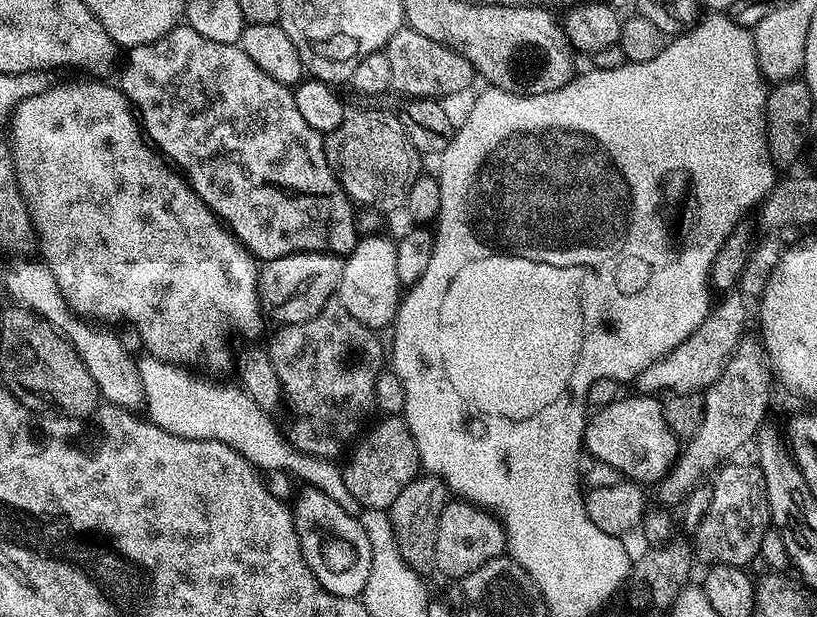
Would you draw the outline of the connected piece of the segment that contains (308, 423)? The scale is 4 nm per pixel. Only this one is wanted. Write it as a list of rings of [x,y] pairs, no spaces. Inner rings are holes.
[[[339,298],[328,300],[314,318],[279,330],[281,332],[273,338],[272,345],[267,345],[266,351],[281,380],[283,399],[296,415],[294,443],[311,455],[336,458],[340,451],[343,453],[357,439],[358,433],[365,427],[364,419],[374,412],[374,382],[385,367],[386,351],[379,344],[377,333],[362,326],[362,322],[358,322],[350,310],[342,306]]]

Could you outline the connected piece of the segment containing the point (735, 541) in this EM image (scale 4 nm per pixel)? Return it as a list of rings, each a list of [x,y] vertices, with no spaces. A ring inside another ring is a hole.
[[[729,461],[717,471],[718,476],[711,485],[710,506],[694,532],[697,557],[709,565],[747,567],[754,555],[760,553],[765,534],[770,530],[768,495],[761,468],[754,462],[738,461]]]

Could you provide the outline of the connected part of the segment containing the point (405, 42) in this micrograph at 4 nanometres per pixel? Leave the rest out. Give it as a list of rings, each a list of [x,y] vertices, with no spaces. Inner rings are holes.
[[[407,26],[399,28],[398,31],[388,40],[386,51],[390,58],[390,82],[391,91],[405,92],[408,98],[445,98],[444,96],[456,96],[459,92],[464,92],[474,81],[474,73],[470,62],[462,58],[454,50],[442,46],[442,42],[434,42],[434,38],[426,38],[426,34],[418,34],[418,30]]]

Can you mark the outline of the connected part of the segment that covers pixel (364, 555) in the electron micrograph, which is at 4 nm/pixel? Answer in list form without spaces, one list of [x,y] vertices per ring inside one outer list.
[[[309,486],[300,489],[300,493],[295,493],[296,504],[293,503],[291,509],[306,566],[310,566],[316,581],[326,590],[330,590],[330,594],[359,597],[370,574],[370,542],[366,539],[366,530],[362,530],[357,517],[346,514],[322,490]]]

